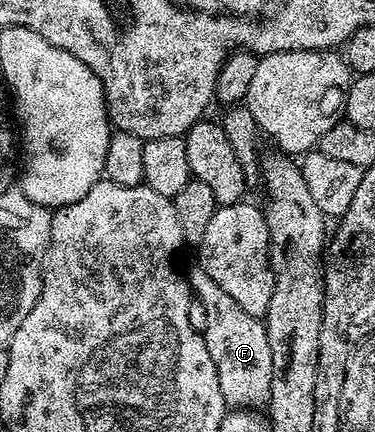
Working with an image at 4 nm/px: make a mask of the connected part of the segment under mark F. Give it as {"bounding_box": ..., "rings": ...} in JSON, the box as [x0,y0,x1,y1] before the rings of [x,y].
{"bounding_box":[186,265,272,409],"rings":[[[192,265],[189,271],[186,271],[189,288],[193,296],[202,301],[206,308],[206,329],[202,332],[206,349],[210,349],[210,357],[214,361],[214,369],[218,369],[218,385],[222,385],[222,397],[225,404],[232,409],[264,409],[267,408],[268,398],[270,397],[270,381],[272,380],[272,362],[270,361],[270,341],[268,340],[268,331],[261,320],[255,319],[230,293],[225,293],[202,269],[199,265]]]}

